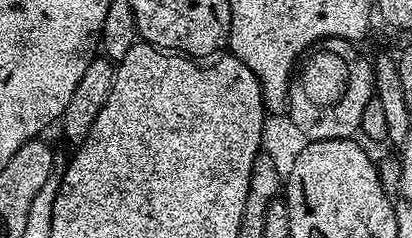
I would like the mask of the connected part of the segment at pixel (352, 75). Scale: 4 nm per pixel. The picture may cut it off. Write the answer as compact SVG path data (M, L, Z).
M326 38L300 63L289 84L287 115L308 140L353 138L360 131L363 108L375 96L374 67L357 49L343 38Z

